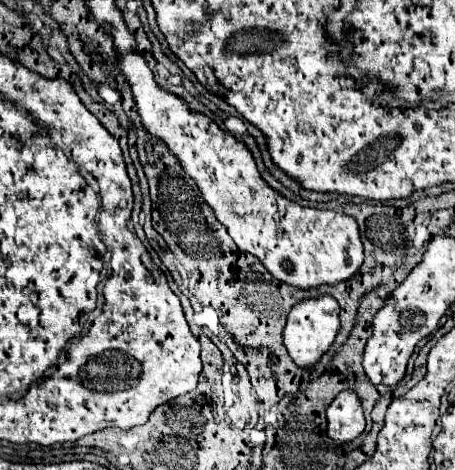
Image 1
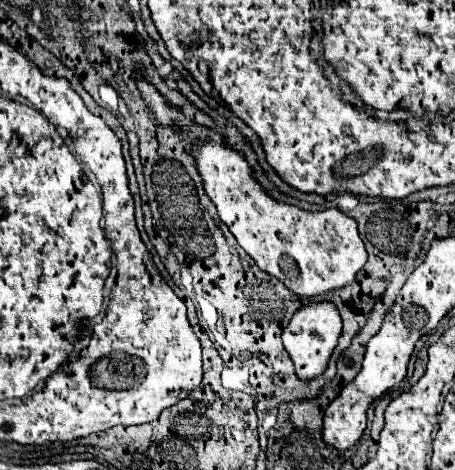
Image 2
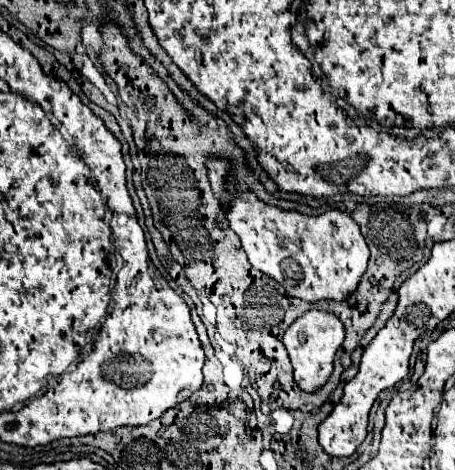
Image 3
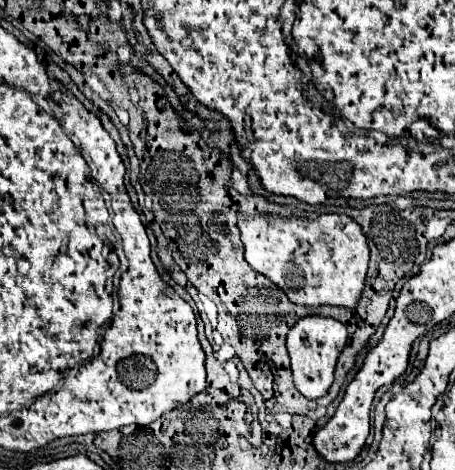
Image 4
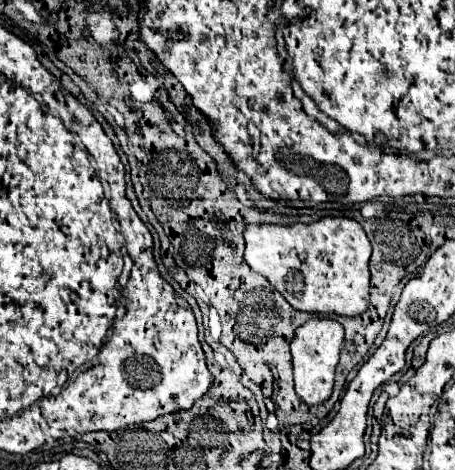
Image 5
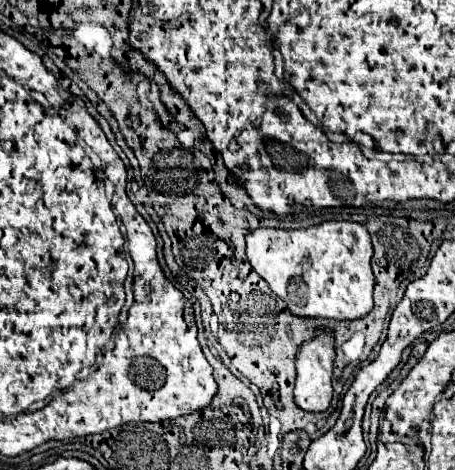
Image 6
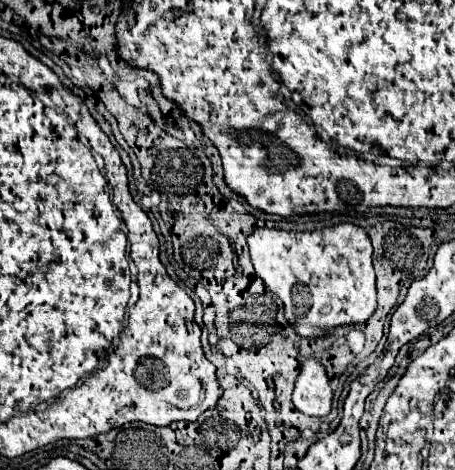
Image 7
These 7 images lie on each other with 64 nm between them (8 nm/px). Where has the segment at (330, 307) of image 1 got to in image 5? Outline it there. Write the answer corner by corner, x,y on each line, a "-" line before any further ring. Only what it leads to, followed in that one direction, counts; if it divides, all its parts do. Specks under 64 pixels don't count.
314,318
296,328
294,338
290,342
290,352
292,352
296,394
300,396
300,400
312,406
312,404
322,404
324,400
330,398
334,386
334,368
338,364
342,344
344,344
344,328
336,320

